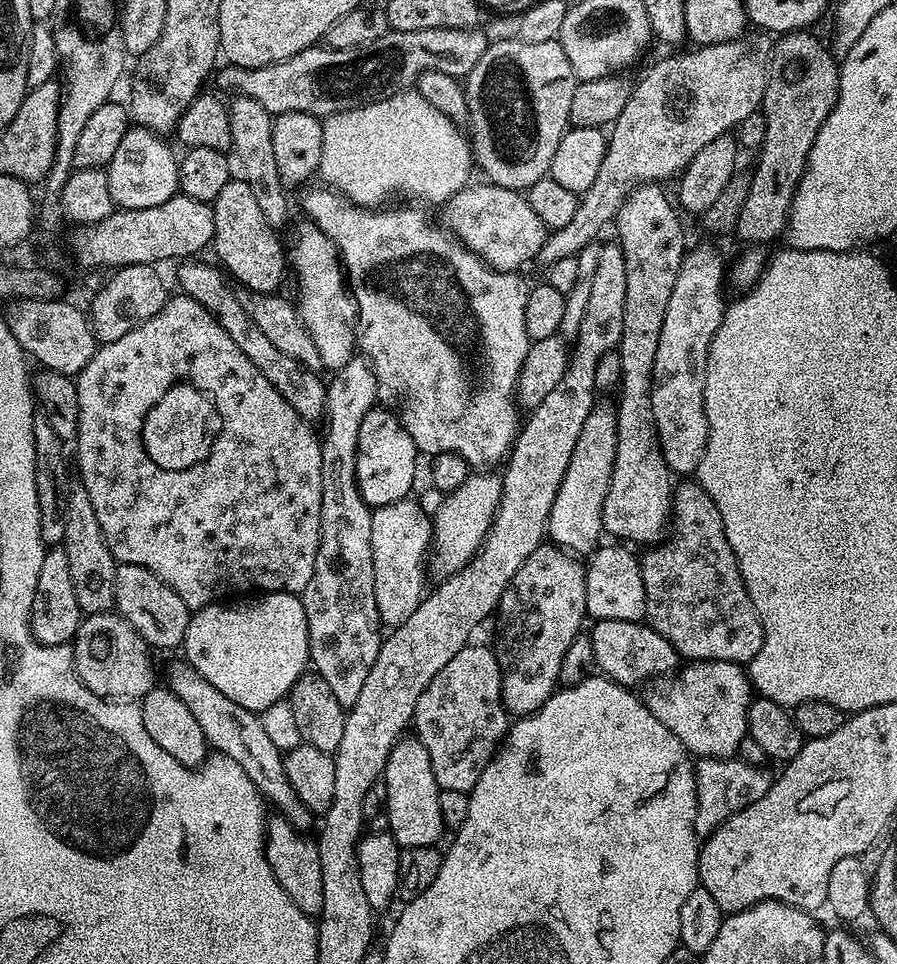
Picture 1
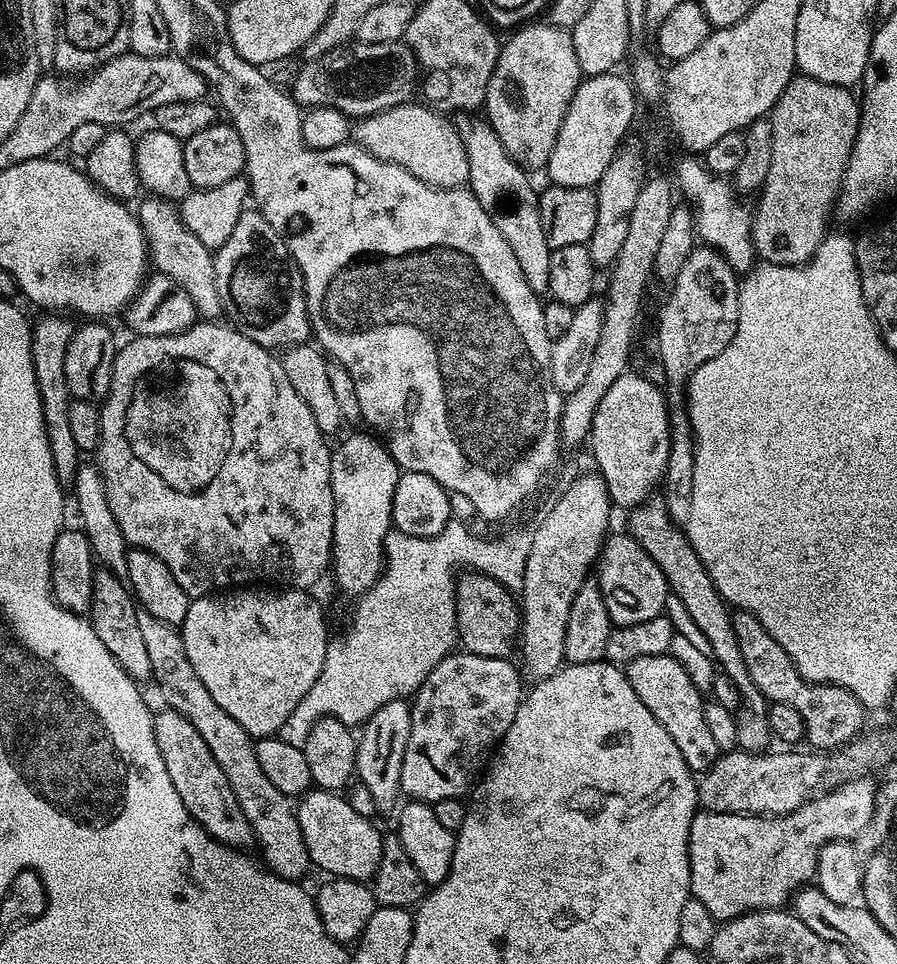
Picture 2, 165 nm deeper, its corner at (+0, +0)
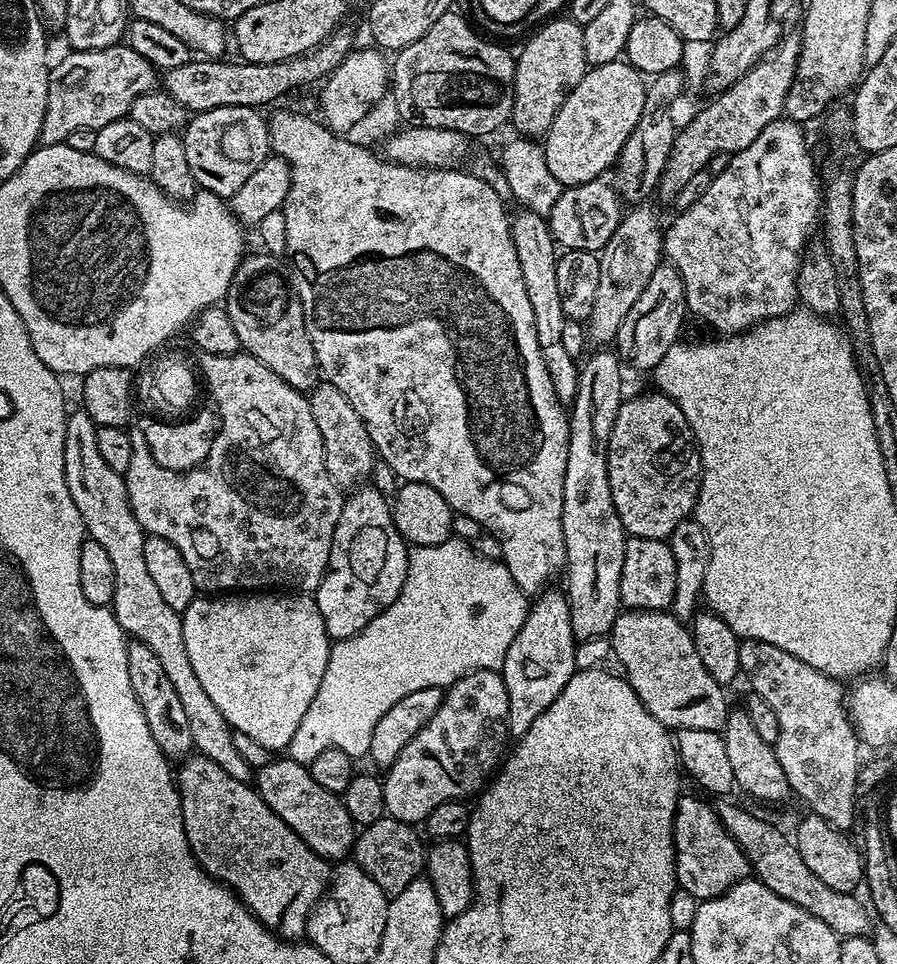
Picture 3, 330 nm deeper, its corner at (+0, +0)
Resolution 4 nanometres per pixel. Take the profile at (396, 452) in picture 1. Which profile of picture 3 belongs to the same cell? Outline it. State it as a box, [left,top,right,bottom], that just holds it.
[314,487,409,641]

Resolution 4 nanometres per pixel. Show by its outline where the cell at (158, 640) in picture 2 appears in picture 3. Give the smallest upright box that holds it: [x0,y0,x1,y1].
[64,410,254,782]

